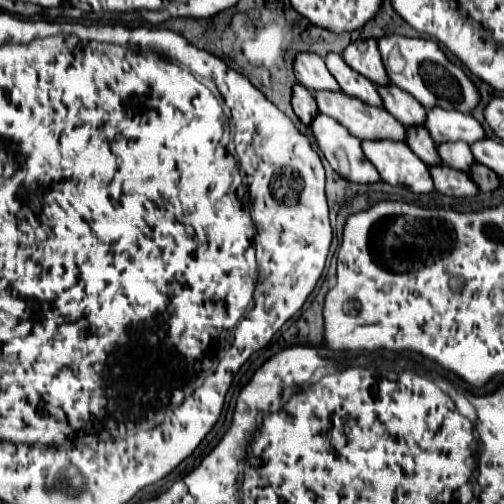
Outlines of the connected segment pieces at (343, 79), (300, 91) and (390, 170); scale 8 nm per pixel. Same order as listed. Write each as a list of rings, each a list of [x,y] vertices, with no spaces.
[[[330,54],[326,56],[326,68],[330,70],[330,74],[336,78],[338,86],[354,96],[354,98],[360,98],[362,102],[366,104],[372,104],[372,106],[382,106],[382,100],[374,88],[374,84],[370,84],[370,80],[366,80],[364,76],[358,76],[358,72],[354,72],[344,60],[340,54]]]
[[[294,84],[292,88],[292,108],[294,108],[294,114],[304,122],[304,124],[310,124],[318,112],[316,108],[316,100],[312,96],[310,90],[302,88],[300,84]]]
[[[362,140],[362,150],[384,182],[406,186],[416,194],[434,190],[426,164],[406,144],[394,144],[394,140]]]

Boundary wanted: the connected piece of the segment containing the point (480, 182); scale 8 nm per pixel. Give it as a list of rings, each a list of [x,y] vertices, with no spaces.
[[[472,164],[470,166],[470,178],[476,182],[476,186],[482,190],[482,192],[492,192],[494,188],[498,188],[500,184],[500,178],[494,170],[482,166],[482,164]]]

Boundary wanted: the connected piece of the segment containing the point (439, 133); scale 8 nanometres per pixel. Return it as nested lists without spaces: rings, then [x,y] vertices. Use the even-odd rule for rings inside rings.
[[[426,108],[426,128],[436,144],[458,140],[472,144],[484,138],[484,128],[472,118],[472,114],[458,110]]]

